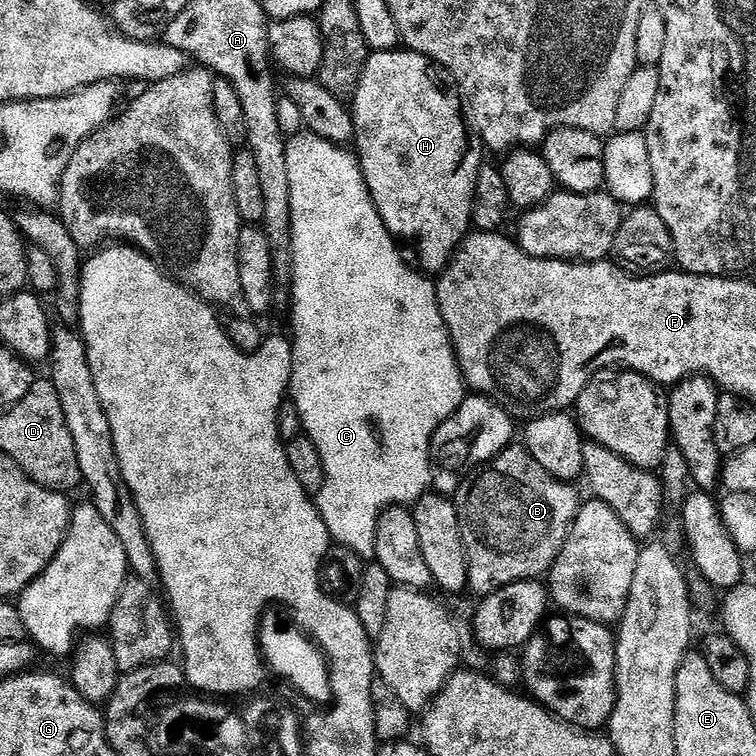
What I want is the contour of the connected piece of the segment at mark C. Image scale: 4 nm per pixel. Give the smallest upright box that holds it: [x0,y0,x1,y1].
[286,134,466,562]

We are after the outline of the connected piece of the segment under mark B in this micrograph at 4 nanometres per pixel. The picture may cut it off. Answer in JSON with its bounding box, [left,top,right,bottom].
[454,447,582,598]

